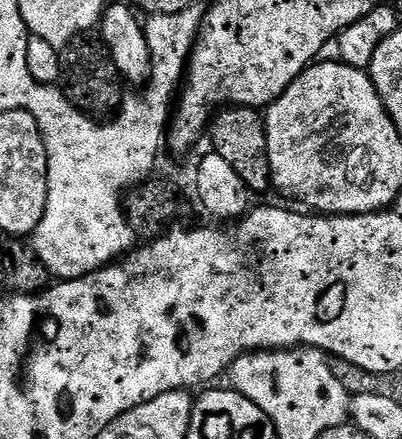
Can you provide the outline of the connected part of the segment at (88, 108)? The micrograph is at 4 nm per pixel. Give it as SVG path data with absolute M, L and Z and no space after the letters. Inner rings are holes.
M81 35L59 50L59 88L68 102L93 119L104 119L120 108L122 78L108 48L99 35ZM108 113L108 114L107 114ZM106 116L106 117L104 117Z

